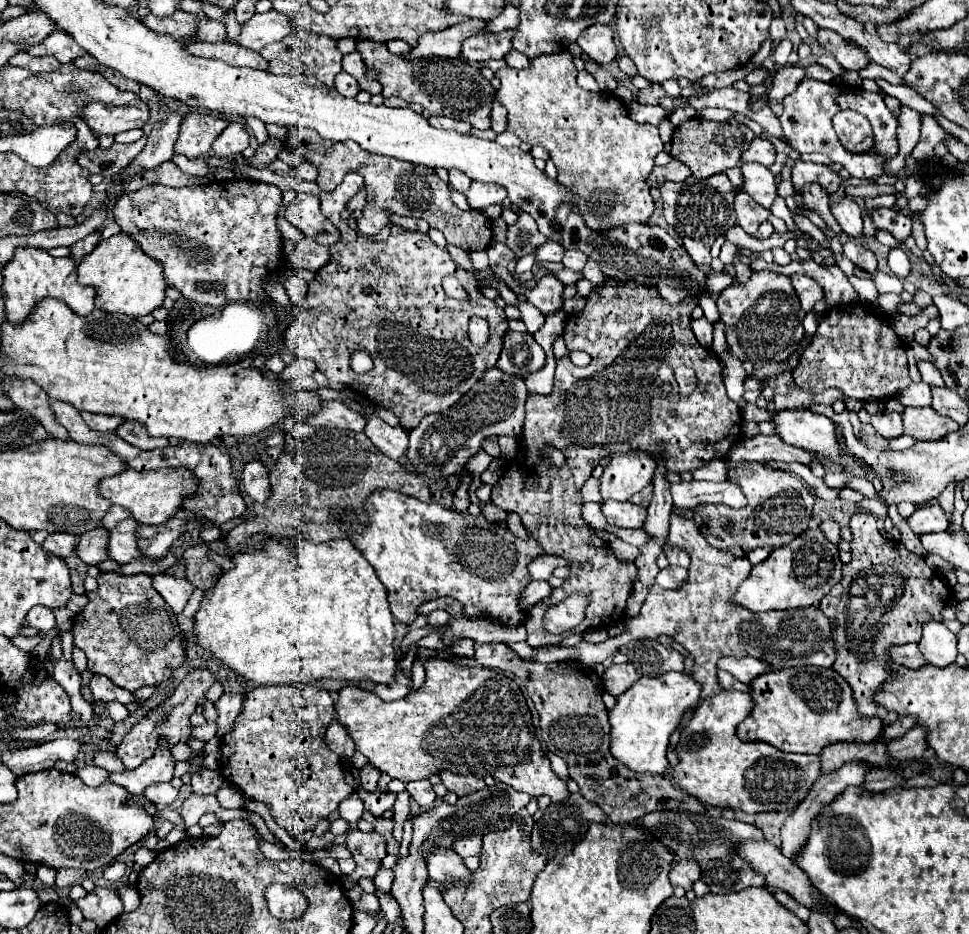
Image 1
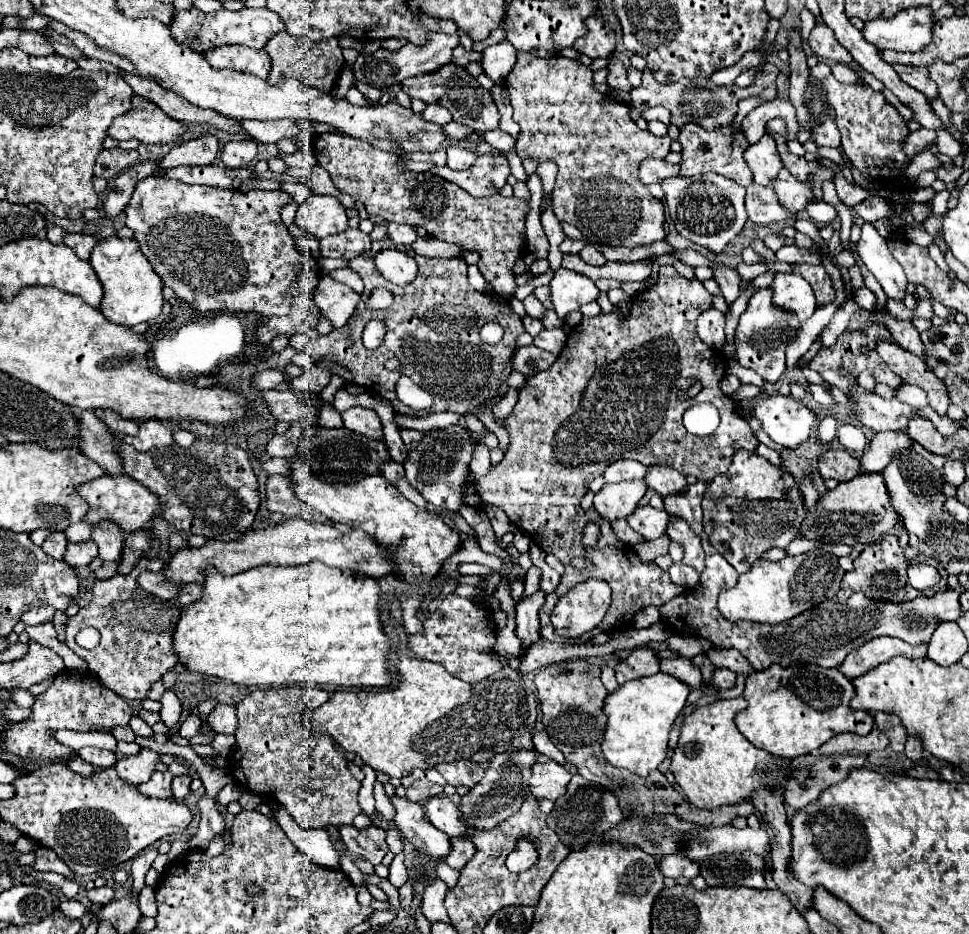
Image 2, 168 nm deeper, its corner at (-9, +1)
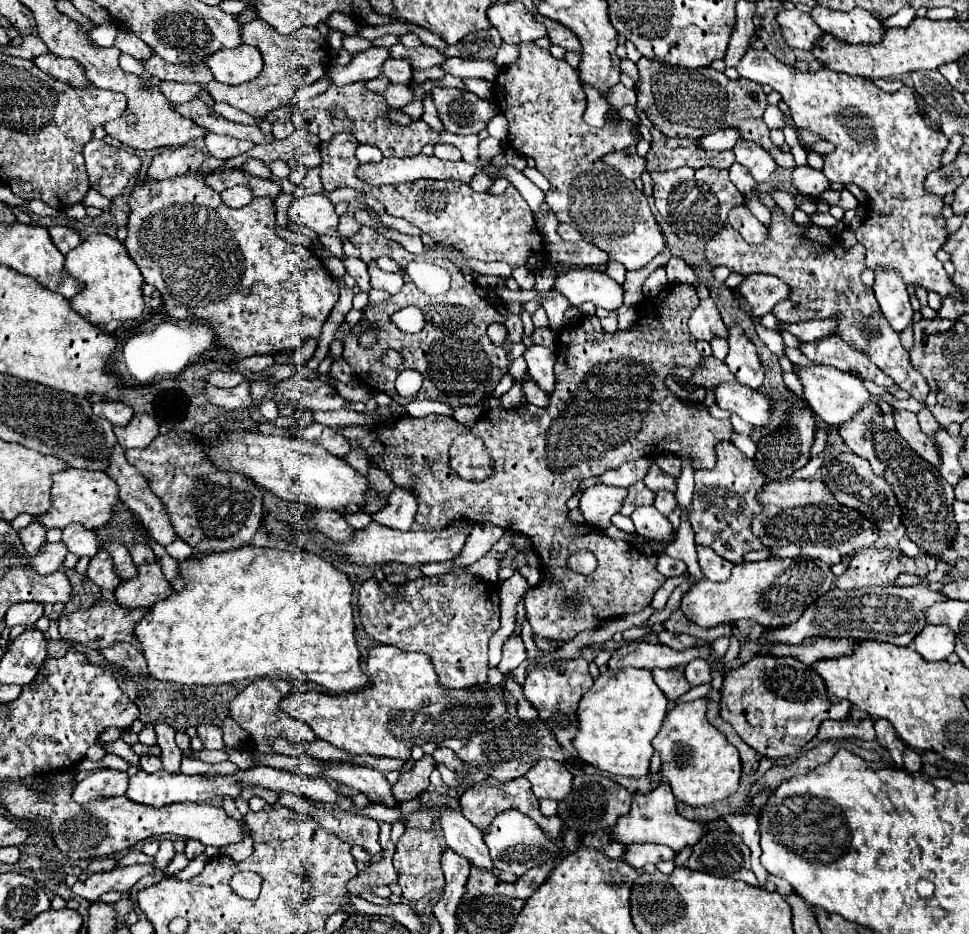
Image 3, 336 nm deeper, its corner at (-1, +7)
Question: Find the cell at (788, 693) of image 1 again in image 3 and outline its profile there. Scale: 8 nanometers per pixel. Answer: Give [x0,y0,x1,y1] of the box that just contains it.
[721,657,851,759]

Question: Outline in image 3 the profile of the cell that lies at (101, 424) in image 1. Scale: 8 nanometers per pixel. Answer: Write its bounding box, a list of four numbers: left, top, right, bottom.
[93,401,133,425]

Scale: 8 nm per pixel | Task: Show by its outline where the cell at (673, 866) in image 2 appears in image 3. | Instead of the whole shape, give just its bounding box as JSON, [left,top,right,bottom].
[623,843,675,869]

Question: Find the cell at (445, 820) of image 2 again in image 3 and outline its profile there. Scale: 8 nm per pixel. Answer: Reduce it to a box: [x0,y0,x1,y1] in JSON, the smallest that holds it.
[435,805,495,871]

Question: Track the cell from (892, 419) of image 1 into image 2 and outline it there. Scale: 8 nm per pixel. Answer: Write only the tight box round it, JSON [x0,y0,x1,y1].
[847,387,915,431]

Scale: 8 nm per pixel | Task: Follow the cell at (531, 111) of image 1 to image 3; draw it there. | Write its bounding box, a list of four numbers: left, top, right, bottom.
[495,43,665,269]

